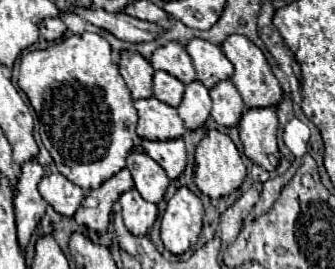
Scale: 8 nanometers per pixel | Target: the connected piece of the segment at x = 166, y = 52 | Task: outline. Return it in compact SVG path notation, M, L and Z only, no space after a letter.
M171 41L169 45L163 45L161 49L157 49L151 57L151 65L153 65L153 69L165 71L165 73L177 77L185 85L195 79L195 69L193 69L191 57L175 41Z

